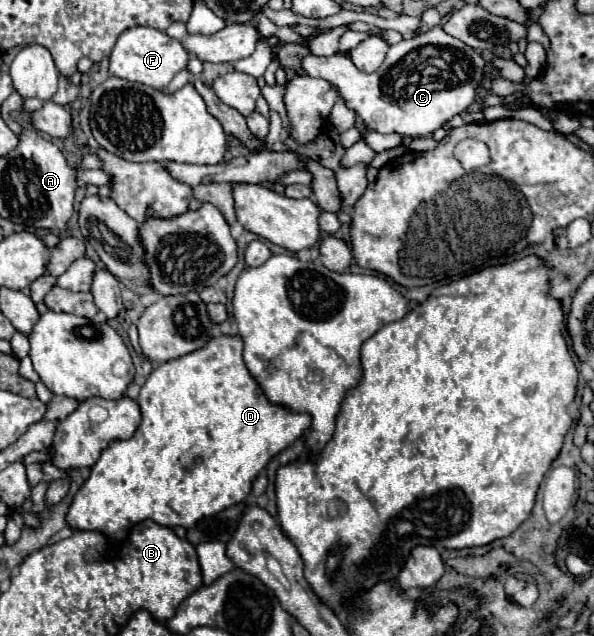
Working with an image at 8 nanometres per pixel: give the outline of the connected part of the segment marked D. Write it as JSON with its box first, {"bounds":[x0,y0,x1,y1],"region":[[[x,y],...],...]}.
{"bounds":[69,334,311,544],"region":[[[221,334],[211,338],[203,350],[169,360],[149,374],[137,398],[143,414],[139,428],[129,440],[109,442],[107,450],[103,450],[91,468],[89,480],[81,486],[69,508],[69,526],[101,532],[113,544],[119,544],[133,524],[147,518],[169,528],[193,528],[201,518],[219,514],[249,498],[253,478],[275,454],[291,446],[311,426],[311,416],[269,402],[247,370],[241,352],[241,336]]]}

